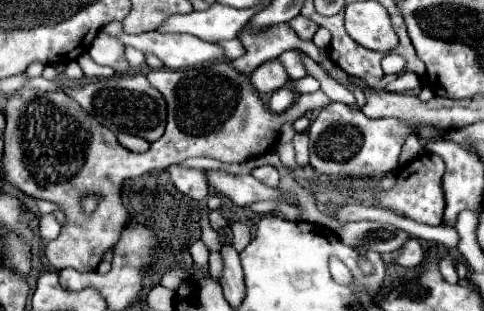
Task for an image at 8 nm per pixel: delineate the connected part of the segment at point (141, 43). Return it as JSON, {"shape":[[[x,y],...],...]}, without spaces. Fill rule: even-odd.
{"shape":[[[110,22],[102,28],[102,32],[120,36],[120,40],[132,48],[158,56],[166,68],[194,68],[204,62],[224,60],[224,48],[220,44],[204,42],[192,34],[160,34],[148,32],[140,36],[126,36],[120,30],[120,22]]]}

